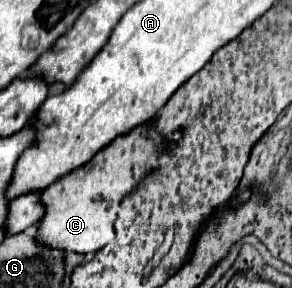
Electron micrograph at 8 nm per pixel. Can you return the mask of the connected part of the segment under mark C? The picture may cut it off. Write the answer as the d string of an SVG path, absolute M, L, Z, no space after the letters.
M152 123L136 127L132 133L118 137L108 147L98 151L94 159L68 173L54 185L50 185L42 195L44 215L36 223L34 239L48 249L60 249L66 253L96 253L114 239L114 221L120 203L138 185L146 173L156 165L152 161L152 149L160 155L166 149L164 141L152 141Z

